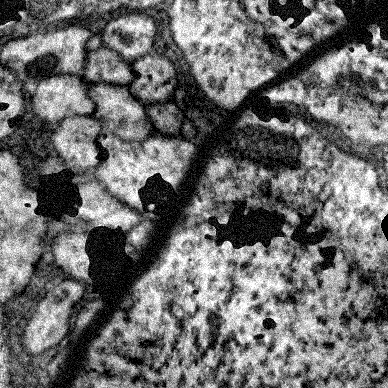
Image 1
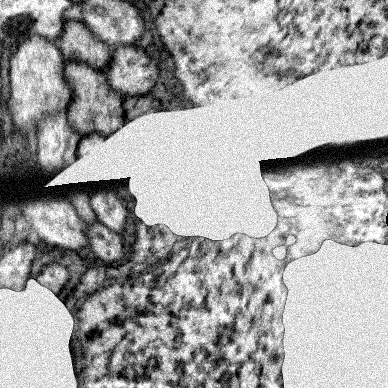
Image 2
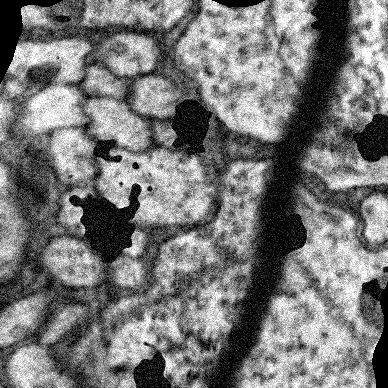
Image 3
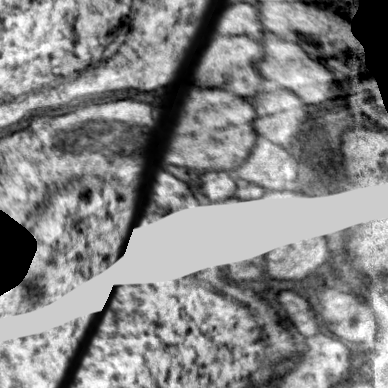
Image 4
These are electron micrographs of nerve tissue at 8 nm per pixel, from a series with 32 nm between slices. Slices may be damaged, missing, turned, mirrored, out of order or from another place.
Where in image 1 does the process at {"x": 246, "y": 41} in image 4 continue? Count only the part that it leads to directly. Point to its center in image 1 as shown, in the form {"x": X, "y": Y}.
{"x": 120, "y": 113}

